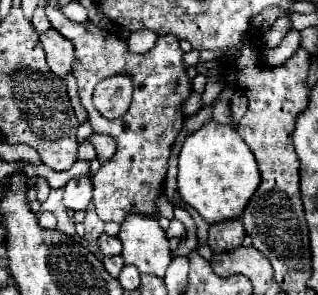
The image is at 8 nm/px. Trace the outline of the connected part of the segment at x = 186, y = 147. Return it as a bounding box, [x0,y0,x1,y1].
[178,120,260,224]

